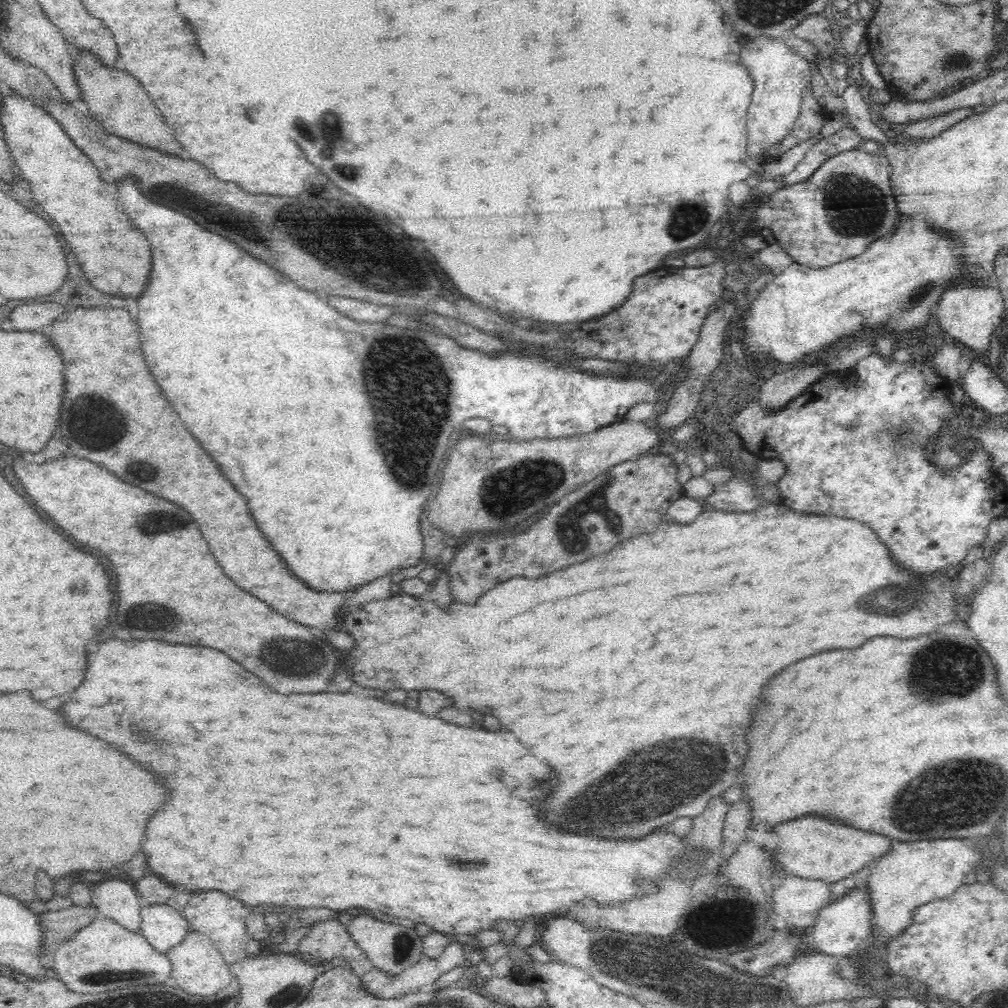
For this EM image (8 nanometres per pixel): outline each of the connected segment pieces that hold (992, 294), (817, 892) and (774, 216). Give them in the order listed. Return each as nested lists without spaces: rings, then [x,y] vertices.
[[[962,276],[956,286],[948,288],[940,297],[935,313],[941,328],[947,332],[947,336],[955,339],[958,344],[983,353],[990,346],[990,336],[994,331],[1000,331],[999,326],[1005,320],[1005,304],[1002,295],[996,285],[979,286],[975,280]]]
[[[785,875],[782,885],[774,888],[773,912],[784,918],[787,929],[802,934],[814,926],[819,910],[831,903],[830,888],[826,880]]]
[[[860,148],[847,150],[825,160],[808,180],[782,186],[762,200],[758,197],[752,199],[750,194],[739,211],[749,212],[752,233],[760,234],[768,245],[781,246],[797,264],[808,268],[835,266],[839,262],[860,256],[872,240],[888,236],[894,230],[898,208],[892,194],[888,168],[890,166],[883,160],[881,153],[868,153]]]

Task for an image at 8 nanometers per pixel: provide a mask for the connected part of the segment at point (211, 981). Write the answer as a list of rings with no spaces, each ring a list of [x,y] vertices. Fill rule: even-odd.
[[[190,930],[180,944],[168,950],[167,955],[172,963],[171,982],[192,996],[212,996],[231,983],[230,965],[206,935]]]

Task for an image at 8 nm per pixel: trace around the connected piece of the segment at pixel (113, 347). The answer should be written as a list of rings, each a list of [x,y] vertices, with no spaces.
[[[76,307],[76,312],[61,314],[56,322],[52,322],[44,329],[50,340],[58,346],[60,354],[64,356],[64,364],[66,364],[66,398],[64,398],[64,414],[60,414],[58,432],[62,434],[64,442],[70,446],[68,454],[98,462],[98,464],[106,466],[110,472],[118,474],[120,480],[140,486],[160,498],[172,500],[174,504],[180,504],[182,508],[186,508],[198,522],[204,538],[208,540],[208,544],[212,548],[212,554],[220,560],[220,566],[224,568],[224,572],[236,584],[240,584],[240,588],[244,588],[244,590],[252,592],[256,598],[268,602],[280,614],[284,614],[290,620],[296,620],[300,624],[318,628],[318,630],[334,626],[336,610],[340,606],[344,606],[344,602],[350,600],[360,587],[342,592],[312,590],[308,584],[304,584],[300,578],[296,578],[288,570],[284,560],[278,556],[278,552],[270,546],[270,542],[258,530],[256,520],[252,518],[252,514],[248,510],[246,498],[240,496],[240,492],[228,480],[224,480],[220,476],[222,472],[212,462],[212,458],[204,452],[204,460],[208,460],[208,462],[186,462],[186,460],[200,458],[200,454],[202,454],[202,450],[198,448],[200,444],[186,430],[180,416],[174,416],[174,408],[168,404],[160,386],[154,382],[152,374],[148,372],[136,324],[131,317],[131,312],[124,309],[92,307],[90,310],[86,310],[85,307]]]

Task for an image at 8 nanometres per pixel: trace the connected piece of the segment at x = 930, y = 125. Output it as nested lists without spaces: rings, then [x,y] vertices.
[[[970,107],[957,108],[956,110],[951,110],[950,112],[944,112],[941,115],[909,123],[903,130],[916,140],[930,140],[952,125],[973,114],[975,113]]]

